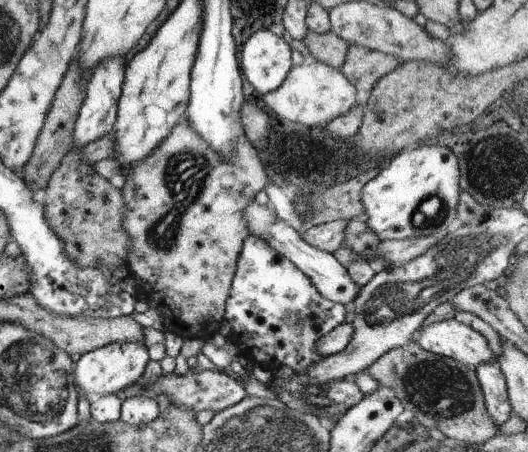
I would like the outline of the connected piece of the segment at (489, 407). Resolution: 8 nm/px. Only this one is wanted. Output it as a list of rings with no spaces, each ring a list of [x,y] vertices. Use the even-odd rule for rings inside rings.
[[[496,363],[479,364],[474,370],[484,398],[485,412],[499,428],[509,419],[509,413],[512,411],[506,394],[503,374]]]

